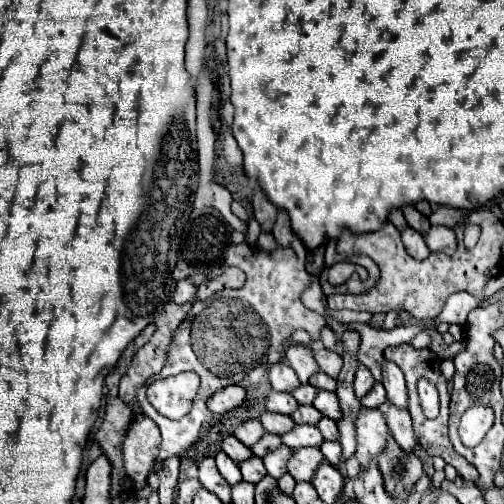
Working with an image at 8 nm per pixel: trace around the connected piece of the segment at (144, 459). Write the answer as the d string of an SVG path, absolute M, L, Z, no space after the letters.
M146 415L134 419L124 439L124 465L136 489L142 489L146 485L146 477L160 453L160 441L162 437L154 421L150 421Z

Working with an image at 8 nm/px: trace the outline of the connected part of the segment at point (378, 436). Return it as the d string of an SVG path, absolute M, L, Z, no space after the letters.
M362 409L356 419L356 433L358 433L358 447L354 457L366 469L368 463L386 449L390 429L386 425L384 415L378 409Z

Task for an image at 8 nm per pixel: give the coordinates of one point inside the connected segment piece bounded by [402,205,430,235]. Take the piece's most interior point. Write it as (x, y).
(416, 220)

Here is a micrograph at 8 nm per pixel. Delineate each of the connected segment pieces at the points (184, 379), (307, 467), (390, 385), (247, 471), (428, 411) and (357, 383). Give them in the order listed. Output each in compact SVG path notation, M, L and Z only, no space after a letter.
M180 373L174 377L156 379L148 385L146 395L158 413L168 419L182 419L192 407L192 399L198 391L198 385L198 375Z
M304 447L296 449L290 463L288 463L288 473L296 481L310 481L316 473L316 469L322 465L324 455L320 453L318 447Z
M382 363L382 373L384 373L384 389L388 395L388 401L400 409L408 407L408 391L406 391L406 383L404 383L404 375L402 371L394 365L394 363Z
M250 457L246 463L240 463L240 471L242 471L244 481L254 483L254 485L266 477L266 467L264 467L262 459L258 459L258 457Z
M418 383L418 395L420 395L420 401L422 401L424 415L428 419L434 419L438 415L438 391L436 391L436 385Z
M358 365L356 377L354 377L354 391L356 391L356 397L362 399L372 387L374 387L374 377L372 377L372 373L370 373L364 365Z

